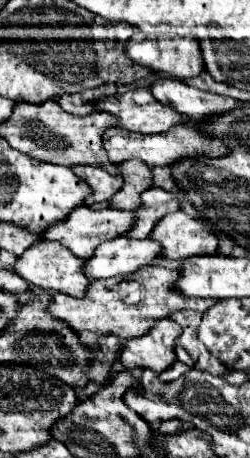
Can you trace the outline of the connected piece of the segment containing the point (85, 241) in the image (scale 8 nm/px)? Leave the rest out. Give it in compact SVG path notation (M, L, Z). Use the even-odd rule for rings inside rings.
M75 208L67 220L63 220L47 230L45 240L57 240L61 244L67 244L67 248L71 248L71 252L75 256L87 258L87 256L91 256L91 252L95 252L95 248L101 242L127 234L127 228L131 228L131 224L135 224L135 212L123 212L123 210L115 210L115 208L111 208L111 210Z

